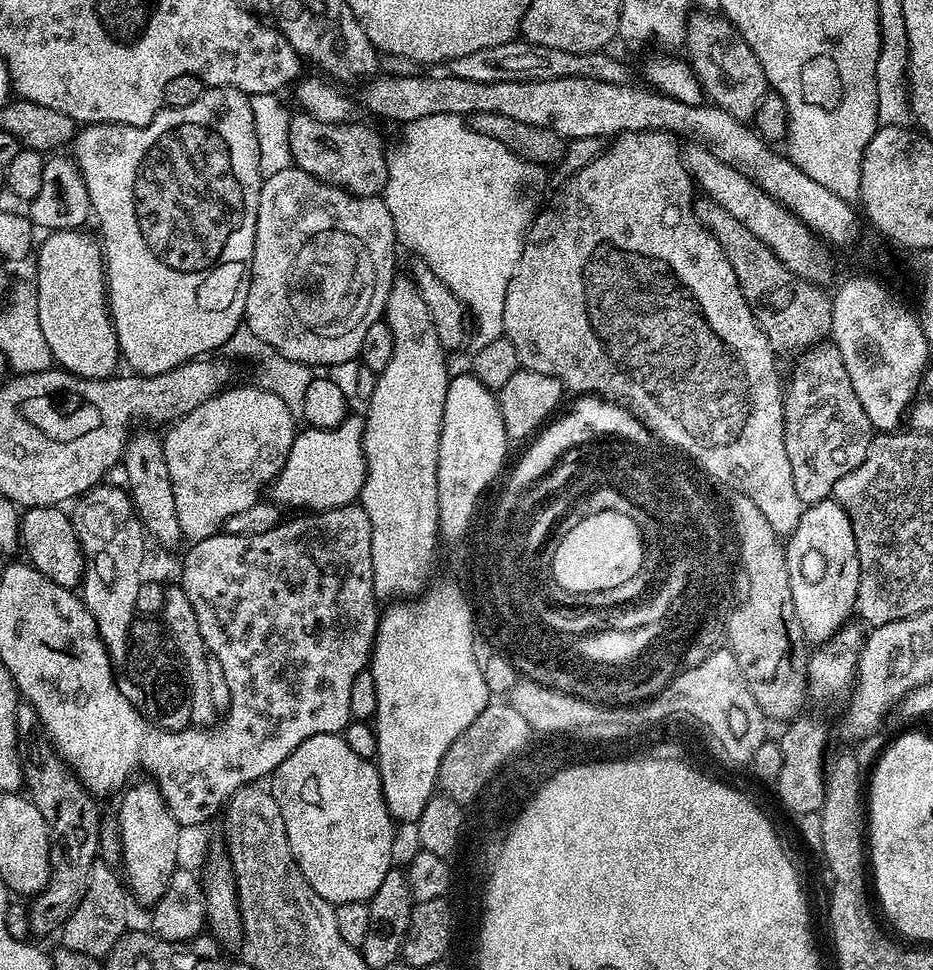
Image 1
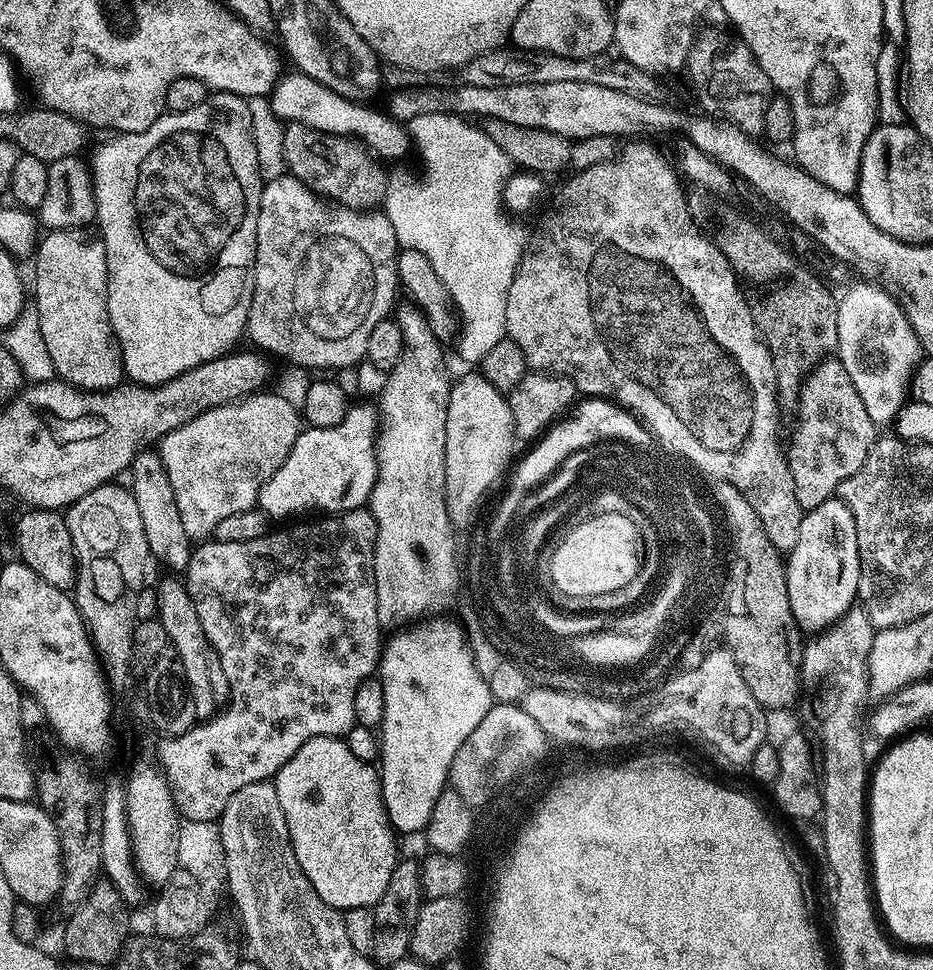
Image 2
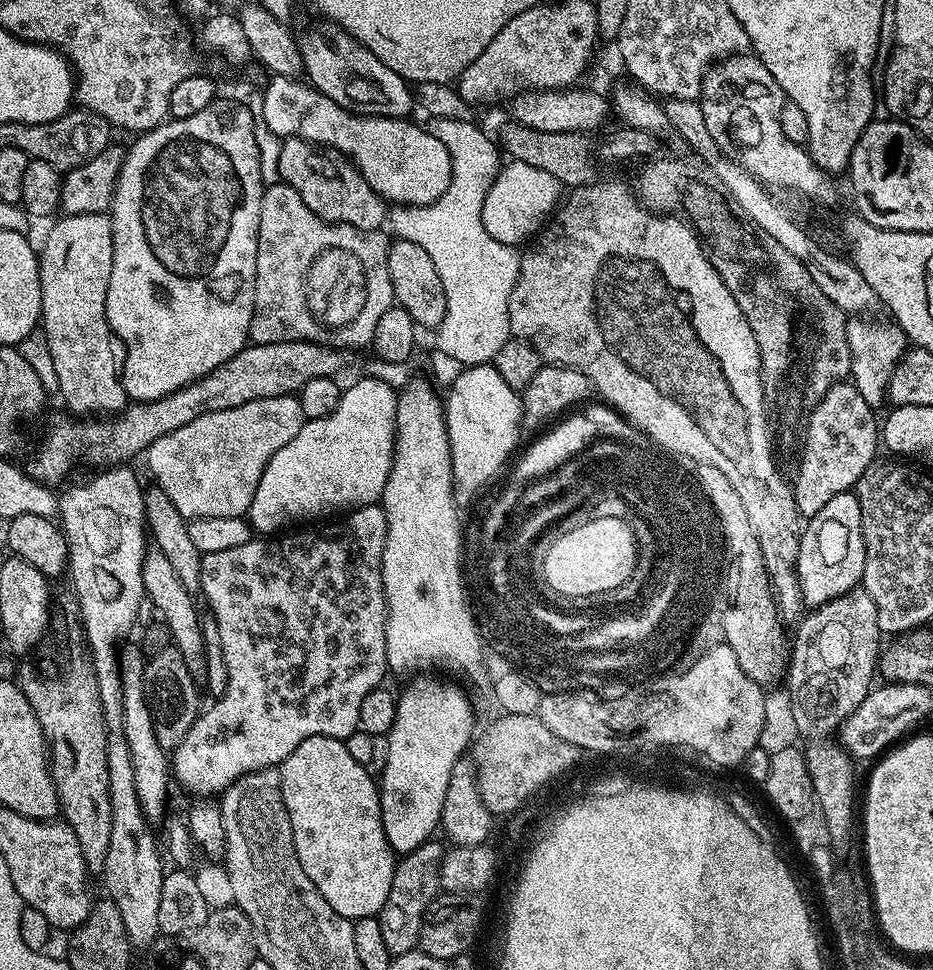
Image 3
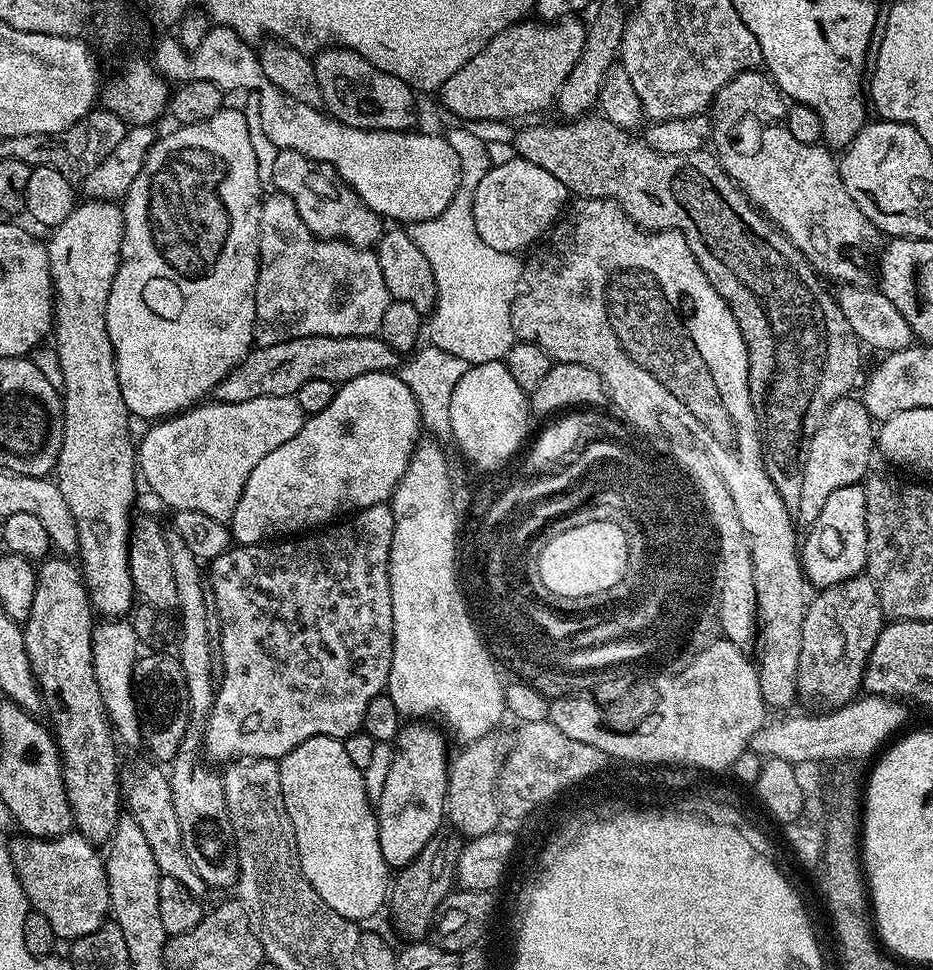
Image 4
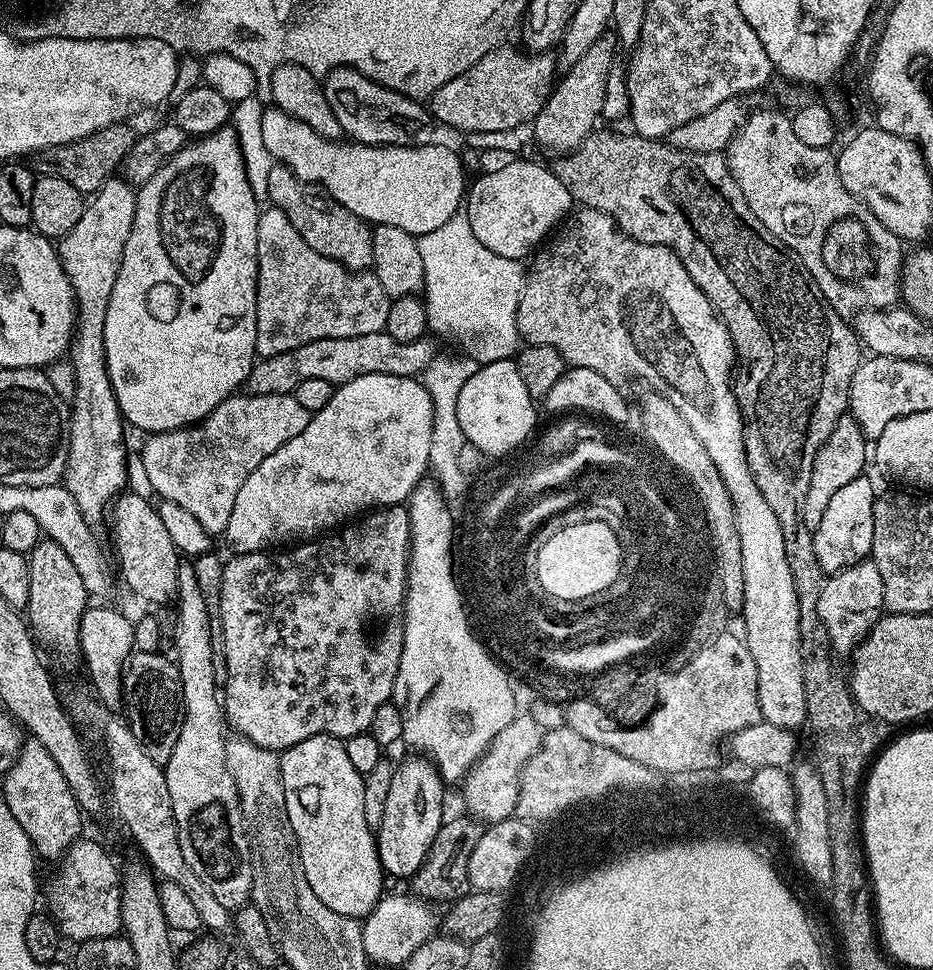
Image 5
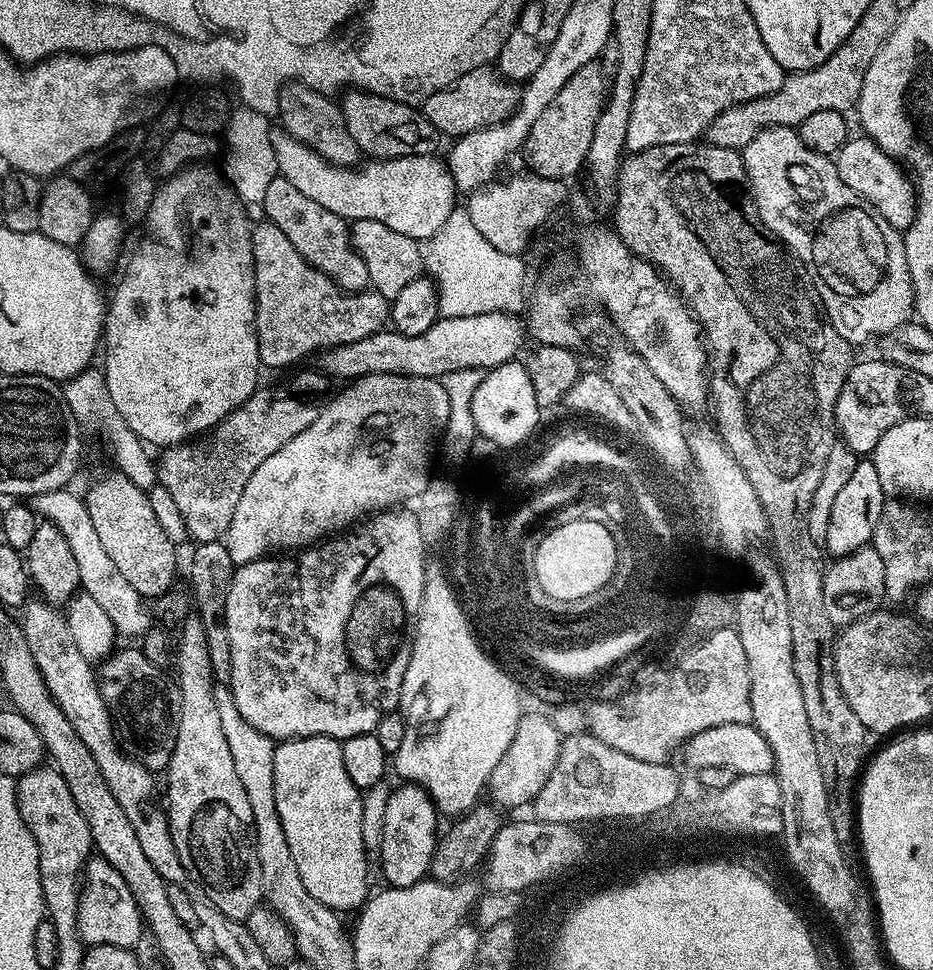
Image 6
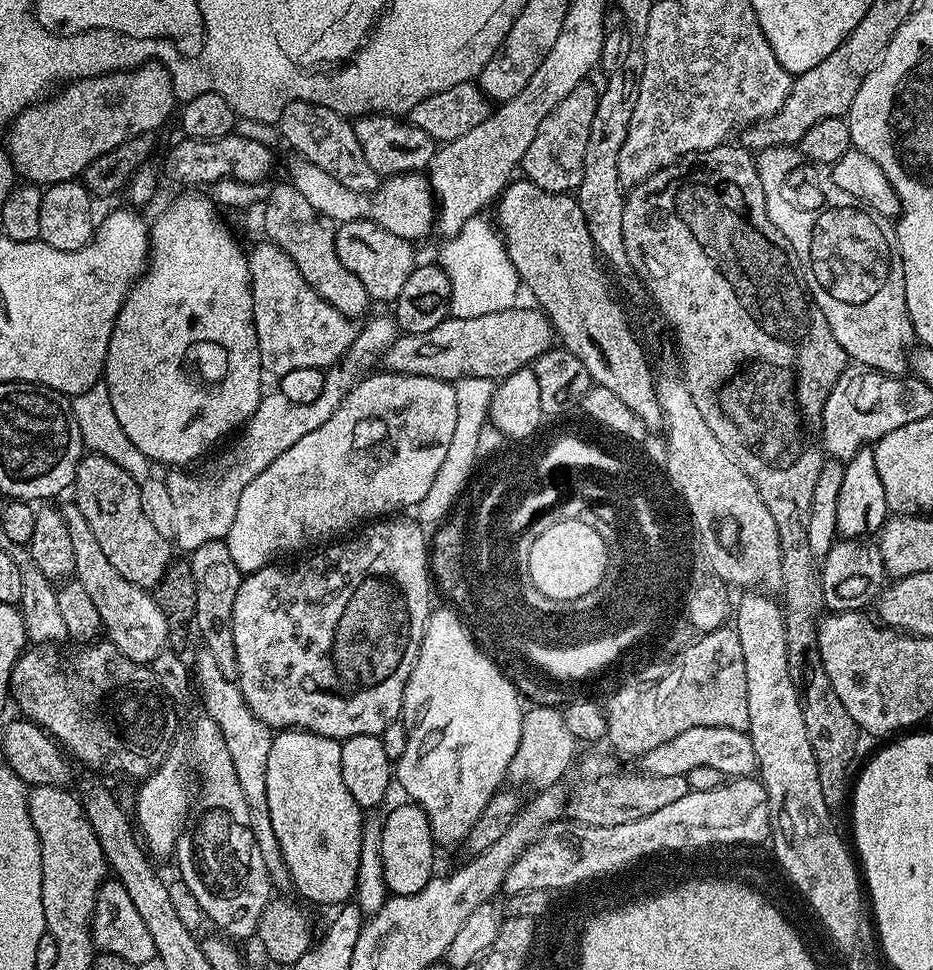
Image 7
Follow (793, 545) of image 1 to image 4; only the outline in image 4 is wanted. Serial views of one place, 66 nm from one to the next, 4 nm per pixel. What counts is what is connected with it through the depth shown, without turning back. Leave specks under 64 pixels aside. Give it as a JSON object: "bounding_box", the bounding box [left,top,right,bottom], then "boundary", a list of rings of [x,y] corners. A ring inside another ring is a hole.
{"bounding_box":[802,484,868,590],"boundary":[[[851,484],[842,486],[842,490],[834,490],[826,506],[822,506],[822,514],[818,514],[807,531],[808,537],[802,540],[802,563],[809,585],[823,590],[861,575],[868,563],[866,494],[863,487]]]}

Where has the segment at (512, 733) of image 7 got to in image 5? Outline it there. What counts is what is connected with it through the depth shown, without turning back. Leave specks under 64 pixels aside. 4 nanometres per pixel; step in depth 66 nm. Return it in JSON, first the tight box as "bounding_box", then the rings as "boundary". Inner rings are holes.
{"bounding_box":[391,478,518,782],"boundary":[[[425,478],[421,480],[420,485],[412,492],[406,501],[408,509],[408,521],[410,522],[410,530],[412,538],[408,549],[408,592],[404,596],[404,641],[402,642],[402,662],[398,662],[398,674],[394,678],[394,690],[392,691],[391,703],[398,706],[398,710],[402,714],[402,722],[404,723],[403,743],[409,744],[413,748],[413,753],[419,754],[421,757],[432,761],[436,766],[437,772],[440,774],[441,780],[445,782],[463,781],[469,770],[475,766],[480,756],[487,750],[491,744],[491,740],[495,738],[500,730],[508,726],[512,719],[518,713],[518,708],[512,705],[512,697],[509,695],[509,683],[507,682],[507,674],[505,669],[493,658],[488,649],[478,648],[473,643],[472,636],[468,635],[468,629],[465,628],[464,617],[460,613],[460,604],[457,600],[456,589],[453,588],[451,576],[448,571],[448,552],[451,550],[451,538],[454,535],[454,523],[451,512],[444,496],[440,490],[440,486],[435,479]]]}

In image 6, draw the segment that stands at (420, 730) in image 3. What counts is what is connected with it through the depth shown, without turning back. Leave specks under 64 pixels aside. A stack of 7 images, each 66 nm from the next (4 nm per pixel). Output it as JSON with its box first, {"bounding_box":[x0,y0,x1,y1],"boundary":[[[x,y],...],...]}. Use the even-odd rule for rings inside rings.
{"bounding_box":[379,782,438,887],"boundary":[[[407,782],[393,787],[386,803],[386,816],[382,827],[382,848],[379,863],[400,864],[399,887],[414,886],[429,875],[432,867],[432,855],[436,849],[438,831],[436,805],[428,797],[428,792],[418,784]]]}

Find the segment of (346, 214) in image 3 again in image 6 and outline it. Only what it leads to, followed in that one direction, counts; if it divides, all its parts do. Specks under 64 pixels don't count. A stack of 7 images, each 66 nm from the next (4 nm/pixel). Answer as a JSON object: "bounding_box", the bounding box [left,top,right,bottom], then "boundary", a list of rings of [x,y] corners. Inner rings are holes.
{"bounding_box":[262,174,369,294],"boundary":[[[279,174],[266,190],[262,211],[268,215],[265,216],[267,223],[278,226],[278,230],[282,230],[282,234],[286,234],[290,242],[294,242],[294,250],[304,256],[305,262],[326,274],[345,292],[355,294],[369,287],[366,262],[362,262],[362,258],[353,249],[348,220],[306,198],[297,187]]]}

